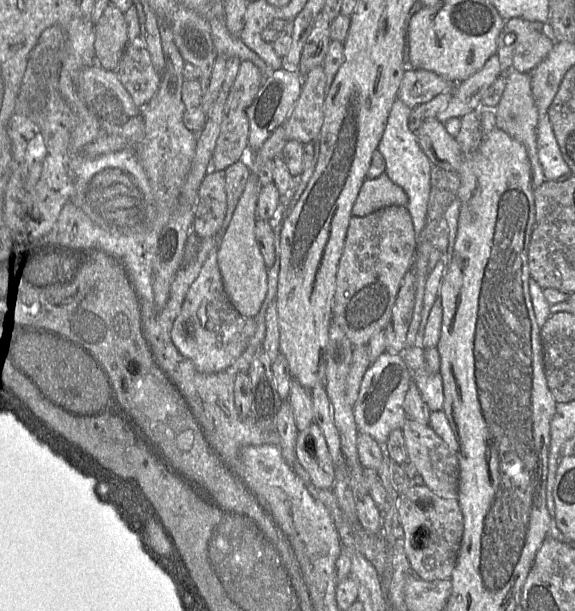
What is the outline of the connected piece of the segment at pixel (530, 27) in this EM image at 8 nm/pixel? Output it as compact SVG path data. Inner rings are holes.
M521 18L505 21L505 29L512 35L512 68L520 73L529 73L551 51L555 41L541 30L543 23L529 22Z

